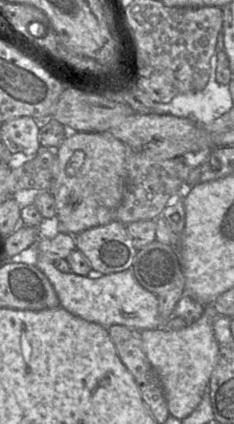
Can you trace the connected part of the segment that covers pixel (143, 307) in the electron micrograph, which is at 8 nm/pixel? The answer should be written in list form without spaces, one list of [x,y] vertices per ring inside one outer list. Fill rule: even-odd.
[[[39,254],[36,266],[53,285],[60,306],[89,322],[98,323],[106,328],[119,324],[143,331],[160,329],[168,320],[160,315],[158,298],[138,282],[132,268],[108,275],[81,276],[73,272],[59,271],[53,261]]]

